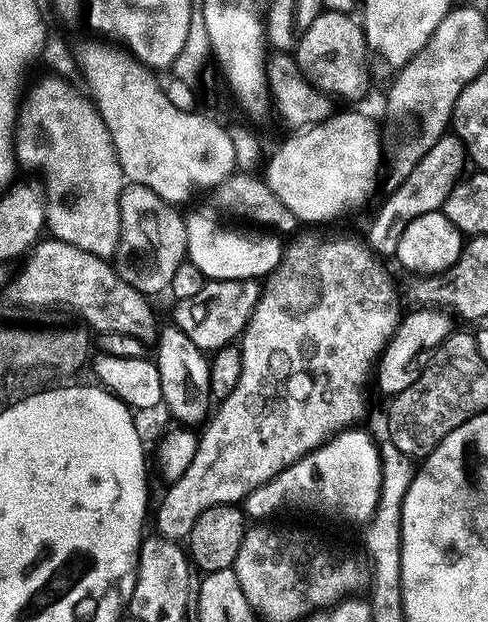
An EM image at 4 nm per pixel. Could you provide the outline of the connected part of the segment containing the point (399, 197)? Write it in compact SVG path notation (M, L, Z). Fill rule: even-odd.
M448 132L424 156L411 170L405 171L402 183L391 192L386 203L379 210L370 226L370 238L368 244L374 252L380 256L397 255L398 241L402 235L402 228L405 223L416 220L416 216L424 216L433 210L441 210L442 205L448 200L467 173L466 160L468 164L468 149L461 138L453 132Z

